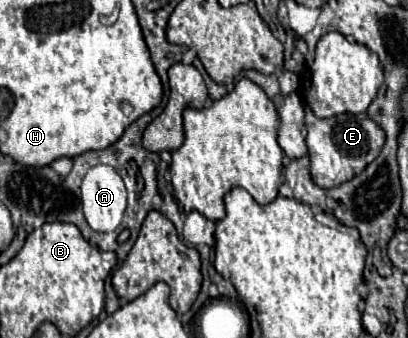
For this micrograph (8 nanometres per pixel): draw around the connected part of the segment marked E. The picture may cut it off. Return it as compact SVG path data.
M304 105L306 111L306 145L308 145L308 155L310 155L310 173L316 185L320 187L336 187L354 175L362 173L362 169L372 163L382 145L384 145L384 131L366 115L334 115L328 119L318 119L308 105Z

